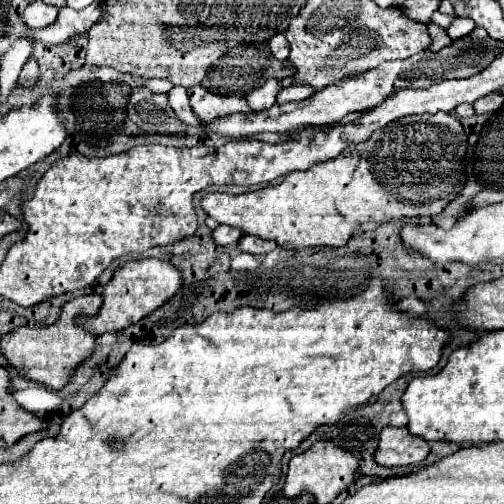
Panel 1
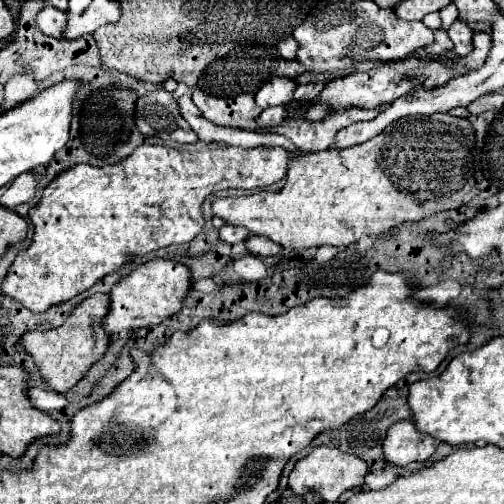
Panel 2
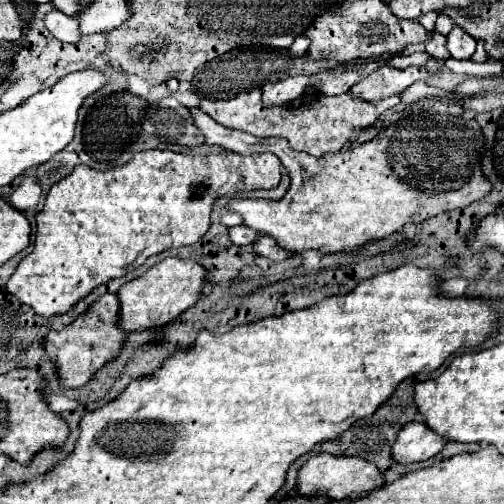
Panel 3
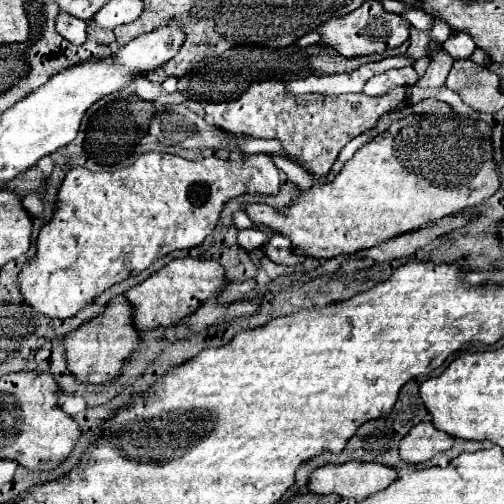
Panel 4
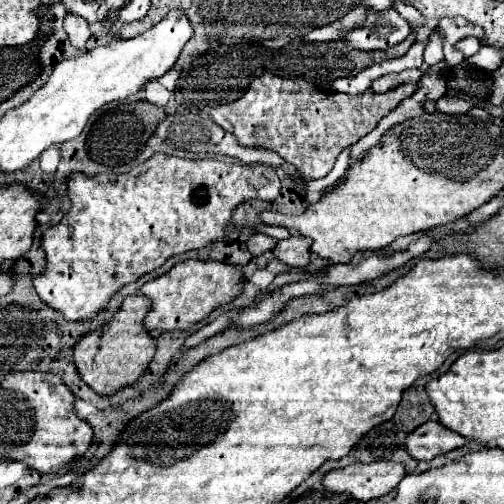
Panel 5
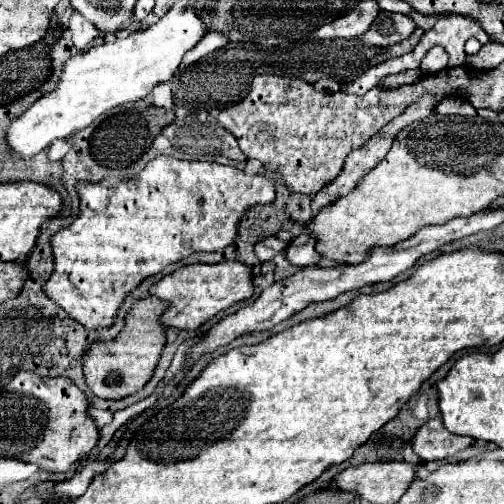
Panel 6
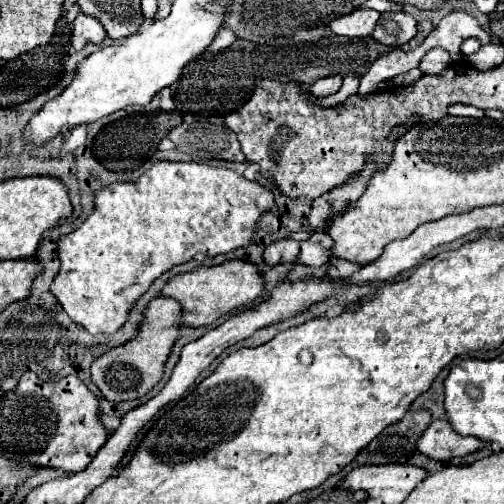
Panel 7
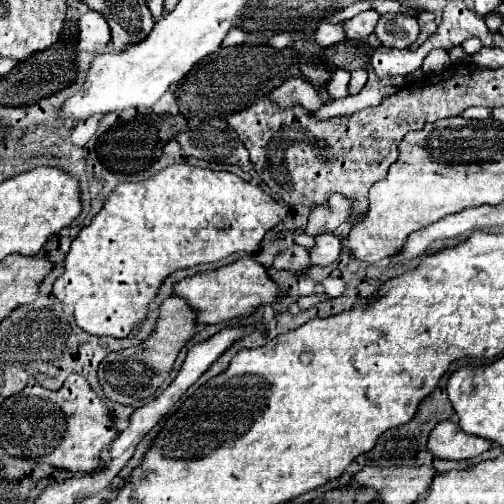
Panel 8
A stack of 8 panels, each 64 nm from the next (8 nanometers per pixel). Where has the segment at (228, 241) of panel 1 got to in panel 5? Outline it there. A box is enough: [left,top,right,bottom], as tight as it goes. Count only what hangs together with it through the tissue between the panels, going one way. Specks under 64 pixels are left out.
[246,234,276,256]

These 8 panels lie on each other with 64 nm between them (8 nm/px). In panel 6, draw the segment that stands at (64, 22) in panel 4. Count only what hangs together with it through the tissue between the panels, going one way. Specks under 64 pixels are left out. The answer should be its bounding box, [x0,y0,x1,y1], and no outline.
[68,12,98,50]

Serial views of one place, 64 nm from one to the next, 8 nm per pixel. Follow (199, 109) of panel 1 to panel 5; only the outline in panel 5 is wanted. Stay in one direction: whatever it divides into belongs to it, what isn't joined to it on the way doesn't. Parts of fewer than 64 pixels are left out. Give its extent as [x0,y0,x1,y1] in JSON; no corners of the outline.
[210,74,416,180]

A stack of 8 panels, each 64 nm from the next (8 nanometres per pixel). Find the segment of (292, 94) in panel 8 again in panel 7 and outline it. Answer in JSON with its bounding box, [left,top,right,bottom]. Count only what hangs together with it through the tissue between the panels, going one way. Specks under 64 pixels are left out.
[334,76,358,102]

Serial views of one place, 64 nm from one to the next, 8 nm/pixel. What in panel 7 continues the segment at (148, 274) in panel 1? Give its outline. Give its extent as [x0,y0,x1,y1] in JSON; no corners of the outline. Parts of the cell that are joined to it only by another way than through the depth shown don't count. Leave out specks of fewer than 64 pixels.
[162,260,264,328]

